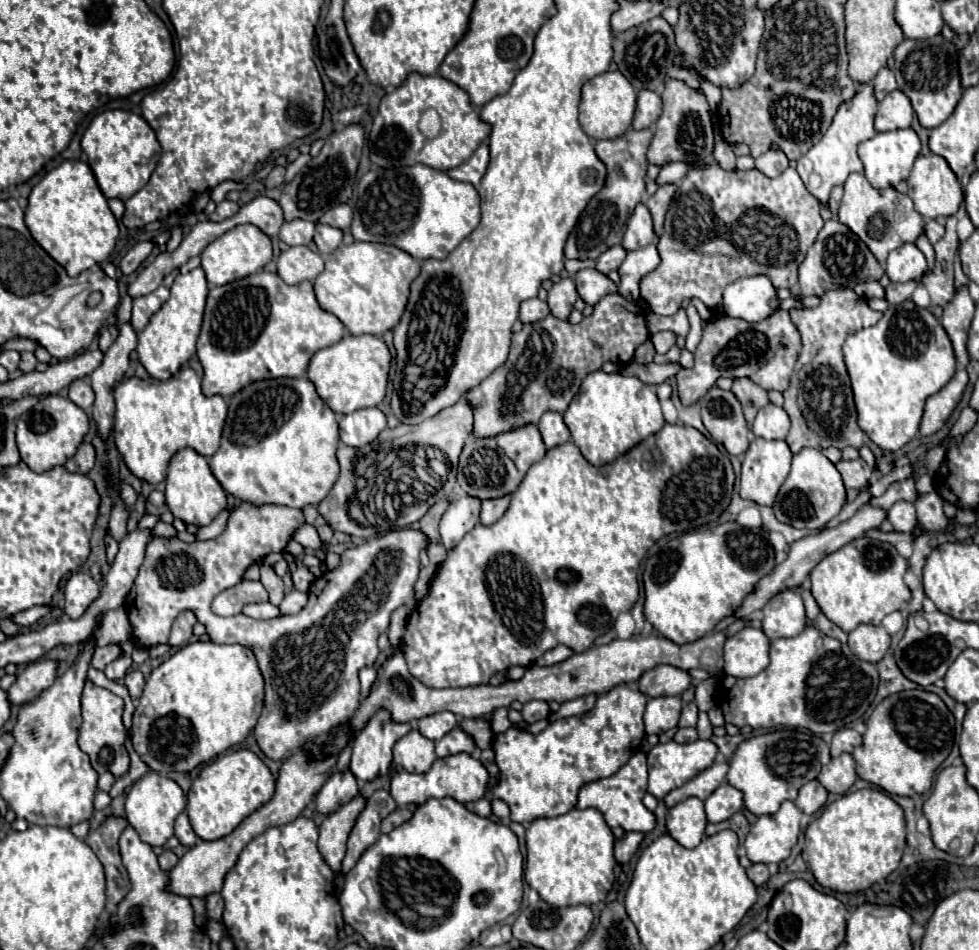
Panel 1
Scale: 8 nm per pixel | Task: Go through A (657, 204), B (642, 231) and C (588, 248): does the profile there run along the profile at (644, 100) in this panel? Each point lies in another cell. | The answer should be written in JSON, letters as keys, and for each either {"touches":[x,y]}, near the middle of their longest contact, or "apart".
{"A":"apart","B":"apart","C":{"touches":[641,128]}}

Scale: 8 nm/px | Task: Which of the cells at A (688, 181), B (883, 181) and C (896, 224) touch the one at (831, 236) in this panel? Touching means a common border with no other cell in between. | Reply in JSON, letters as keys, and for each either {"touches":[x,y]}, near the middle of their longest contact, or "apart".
{"A":{"touches":[805,255]},"B":"apart","C":{"touches":[861,240]}}

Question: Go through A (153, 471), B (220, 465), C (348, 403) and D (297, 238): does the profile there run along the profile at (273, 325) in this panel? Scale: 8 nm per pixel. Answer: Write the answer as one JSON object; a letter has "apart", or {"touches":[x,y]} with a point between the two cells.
{"A":{"touches":[201,382]},"B":{"touches":[264,379]},"C":{"touches":[316,352]},"D":"apart"}

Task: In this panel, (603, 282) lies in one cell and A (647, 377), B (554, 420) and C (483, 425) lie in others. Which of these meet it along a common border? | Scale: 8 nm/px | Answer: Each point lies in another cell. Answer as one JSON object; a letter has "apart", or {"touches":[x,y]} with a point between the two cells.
{"A":"apart","B":"apart","C":{"touches":[605,296]}}

